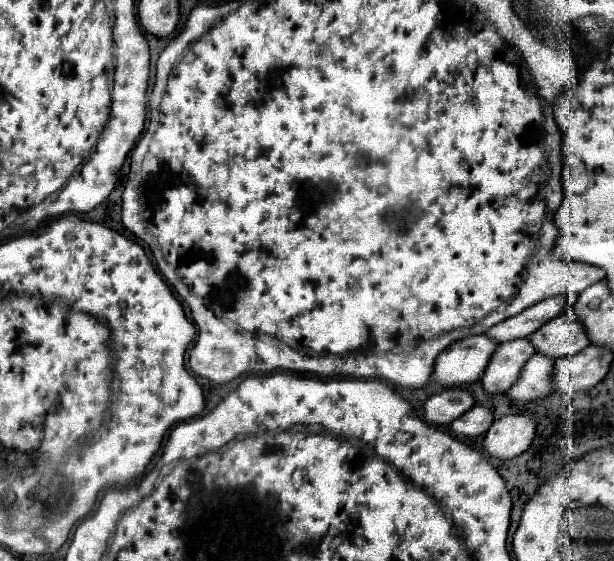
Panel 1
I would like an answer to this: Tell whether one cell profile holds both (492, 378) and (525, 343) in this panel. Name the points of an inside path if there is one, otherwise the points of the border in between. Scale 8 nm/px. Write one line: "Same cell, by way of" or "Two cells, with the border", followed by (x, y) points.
Same cell, by way of (495, 363)

